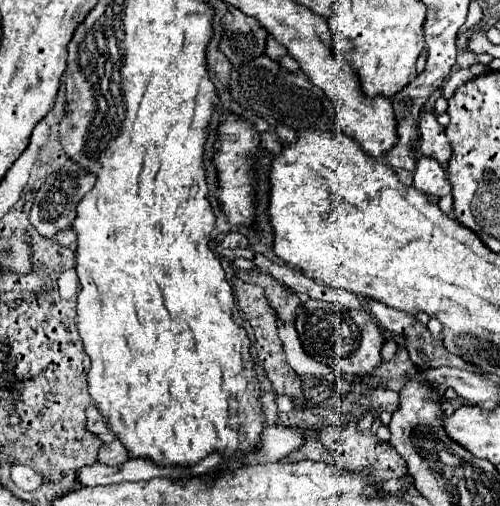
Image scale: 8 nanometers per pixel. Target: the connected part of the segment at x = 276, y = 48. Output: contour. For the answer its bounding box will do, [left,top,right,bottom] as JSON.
[265,36,287,62]

